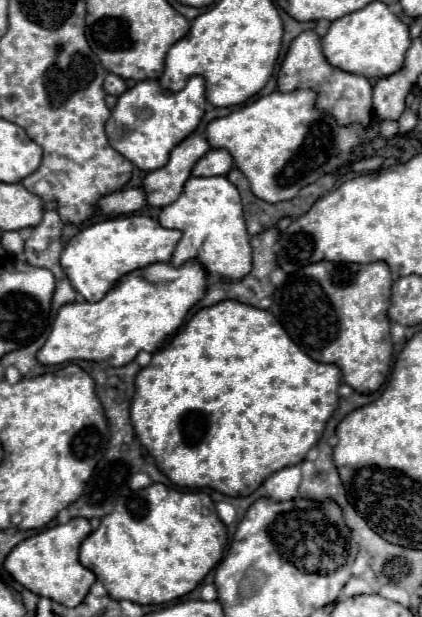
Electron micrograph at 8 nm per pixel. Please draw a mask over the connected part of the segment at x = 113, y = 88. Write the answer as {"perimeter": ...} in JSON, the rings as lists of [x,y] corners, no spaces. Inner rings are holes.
{"perimeter":[[[108,74],[106,80],[104,80],[104,90],[112,96],[120,96],[122,92],[126,92],[126,82],[120,78],[120,76],[114,76],[114,74]]]}

